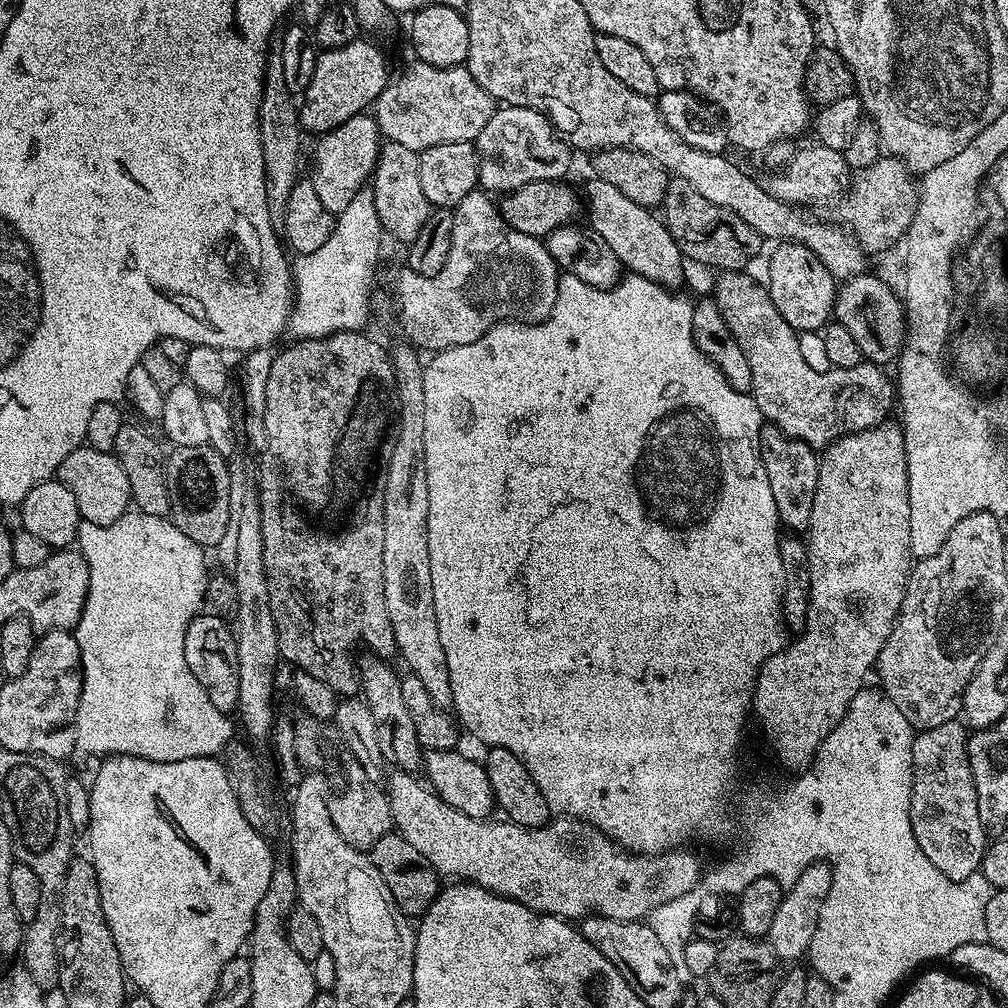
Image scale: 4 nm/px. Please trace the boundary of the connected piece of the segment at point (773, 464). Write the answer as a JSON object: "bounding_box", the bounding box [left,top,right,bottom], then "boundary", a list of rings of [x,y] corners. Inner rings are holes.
{"bounding_box":[760,423,820,529],"boundary":[[[765,423],[760,430],[760,457],[766,466],[766,478],[770,478],[770,490],[774,493],[774,506],[778,510],[781,525],[785,529],[807,529],[820,477],[820,456],[817,449],[801,440],[791,439],[780,428]]]}

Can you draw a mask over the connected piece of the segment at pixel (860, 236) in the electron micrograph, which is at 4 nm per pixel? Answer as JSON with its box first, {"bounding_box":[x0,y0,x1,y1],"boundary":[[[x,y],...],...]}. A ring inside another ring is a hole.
{"bounding_box":[846,154,920,253],"boundary":[[[887,154],[881,155],[874,166],[859,169],[847,189],[848,196],[848,221],[846,227],[865,253],[884,252],[887,248],[892,248],[896,243],[903,241],[907,237],[910,226],[914,222],[916,213],[916,203],[920,201],[917,177],[907,168],[906,165],[895,156]]]}

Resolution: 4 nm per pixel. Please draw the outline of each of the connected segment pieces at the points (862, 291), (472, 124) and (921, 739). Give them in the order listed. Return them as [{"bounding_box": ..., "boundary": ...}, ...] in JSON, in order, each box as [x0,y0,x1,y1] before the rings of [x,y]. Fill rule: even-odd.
[{"bounding_box":[834,274,908,366],"boundary":[[[861,274],[849,276],[839,285],[834,309],[835,323],[846,326],[858,342],[858,350],[865,361],[888,366],[895,361],[906,343],[908,321],[903,299],[884,280],[876,276]]]},{"bounding_box":[374,62,497,154],"boundary":[[[419,62],[393,79],[374,105],[376,124],[385,141],[393,140],[417,154],[446,142],[475,142],[496,113],[497,101],[474,82],[467,67],[439,68]]]},{"bounding_box":[910,719,986,880],"boundary":[[[955,719],[917,731],[912,741],[910,822],[914,838],[918,838],[922,854],[951,880],[965,880],[980,871],[986,847],[986,829],[978,814],[978,794],[970,770],[970,732],[967,731],[969,729]]]}]

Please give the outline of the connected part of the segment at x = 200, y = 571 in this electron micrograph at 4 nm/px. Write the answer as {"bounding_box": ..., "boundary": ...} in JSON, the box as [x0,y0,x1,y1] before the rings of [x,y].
{"bounding_box":[74,510,234,762],"boundary":[[[129,510],[124,513],[118,522],[110,526],[98,526],[94,522],[81,520],[80,529],[76,535],[78,551],[84,556],[86,566],[89,568],[89,590],[85,598],[85,606],[81,617],[74,629],[74,635],[78,642],[80,651],[80,672],[84,675],[84,691],[80,693],[78,710],[76,711],[76,746],[75,751],[85,752],[88,756],[95,758],[107,758],[110,756],[137,756],[154,762],[178,762],[190,758],[202,758],[203,756],[219,757],[228,743],[234,738],[232,732],[233,717],[226,712],[220,712],[210,698],[206,698],[206,690],[202,690],[202,682],[190,674],[188,663],[184,657],[184,639],[188,623],[195,616],[201,615],[204,604],[204,596],[210,592],[210,575],[208,568],[204,565],[205,549],[195,544],[182,530],[178,530],[171,519],[146,514],[139,510]]]}

